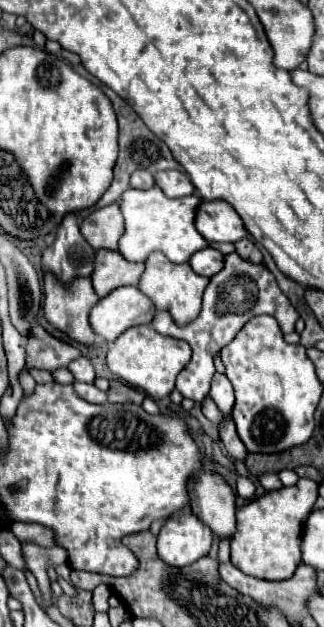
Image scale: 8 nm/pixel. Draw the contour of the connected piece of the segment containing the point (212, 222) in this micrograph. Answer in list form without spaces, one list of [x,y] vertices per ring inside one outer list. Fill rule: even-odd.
[[[203,201],[195,225],[209,243],[237,243],[247,237],[241,217],[225,201]]]

